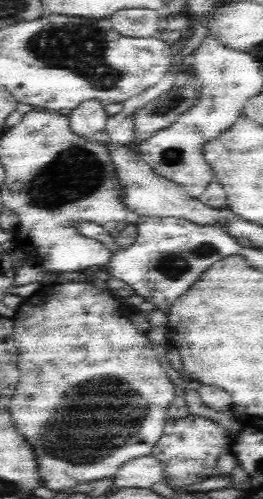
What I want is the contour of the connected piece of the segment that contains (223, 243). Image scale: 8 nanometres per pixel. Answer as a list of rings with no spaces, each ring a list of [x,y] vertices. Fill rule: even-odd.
[[[149,216],[139,217],[135,225],[137,234],[129,248],[118,248],[115,239],[110,236],[103,241],[111,251],[111,256],[102,269],[107,269],[112,278],[125,282],[131,286],[132,293],[143,296],[165,313],[211,264],[239,255],[242,249],[242,241],[231,236],[226,232],[226,226],[220,224],[201,226],[177,217]]]

